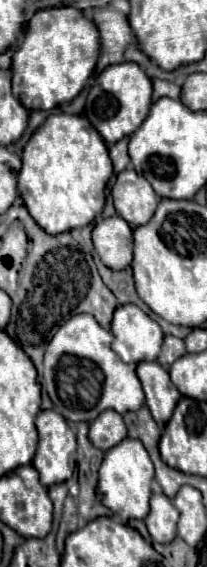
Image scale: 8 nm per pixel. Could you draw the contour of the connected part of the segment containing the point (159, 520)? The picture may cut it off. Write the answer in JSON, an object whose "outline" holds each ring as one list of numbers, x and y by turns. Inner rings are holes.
{"outline":[[152,494,150,498,150,514,144,518,152,540,156,542,170,542,176,536,176,522,178,510,174,508,172,500,166,494]]}

